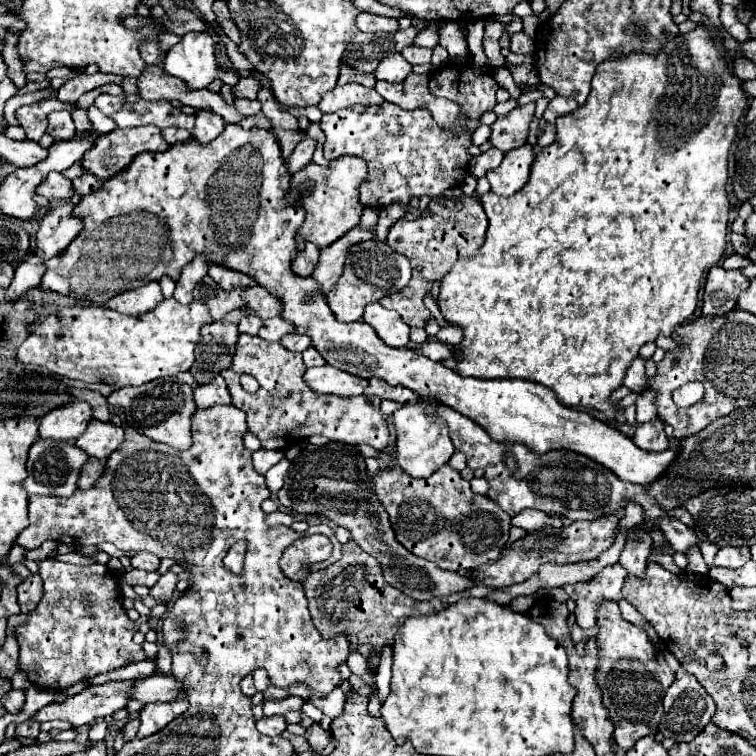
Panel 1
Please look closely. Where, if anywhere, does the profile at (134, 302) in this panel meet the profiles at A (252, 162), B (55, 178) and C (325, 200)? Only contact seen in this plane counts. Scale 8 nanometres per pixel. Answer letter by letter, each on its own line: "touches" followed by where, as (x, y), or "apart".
A: touches (130, 289)
B: apart
C: apart

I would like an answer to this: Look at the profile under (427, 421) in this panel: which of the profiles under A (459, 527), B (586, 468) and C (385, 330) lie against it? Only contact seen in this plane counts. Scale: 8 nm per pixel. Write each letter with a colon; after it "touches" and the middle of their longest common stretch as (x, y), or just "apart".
A: touches (416, 477)
B: touches (446, 428)
C: apart

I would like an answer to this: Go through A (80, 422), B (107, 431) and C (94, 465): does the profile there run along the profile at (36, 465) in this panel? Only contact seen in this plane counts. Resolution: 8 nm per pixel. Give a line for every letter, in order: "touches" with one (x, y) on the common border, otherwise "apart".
A: touches (56, 440)
B: touches (81, 449)
C: touches (78, 472)

